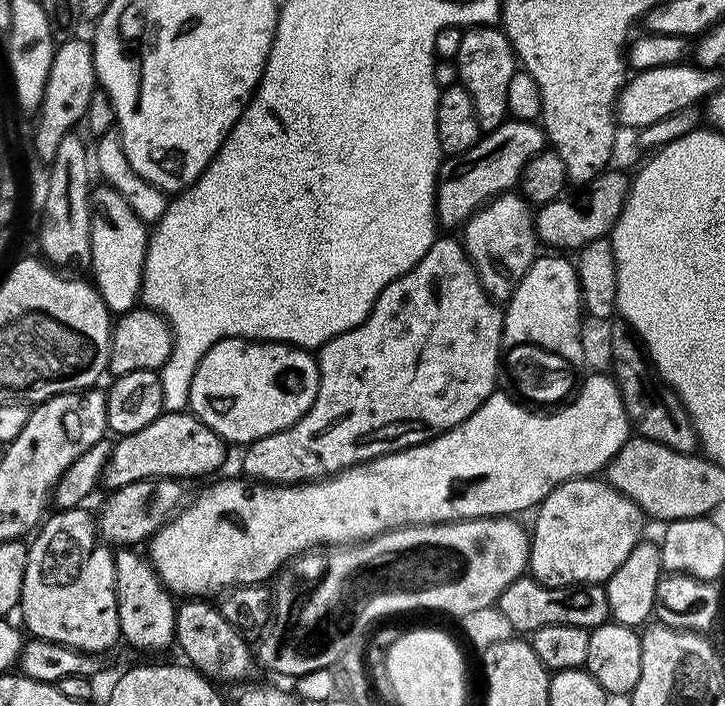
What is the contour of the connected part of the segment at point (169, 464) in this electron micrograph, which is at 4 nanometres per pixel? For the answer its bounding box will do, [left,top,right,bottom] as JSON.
[103,411,226,490]

